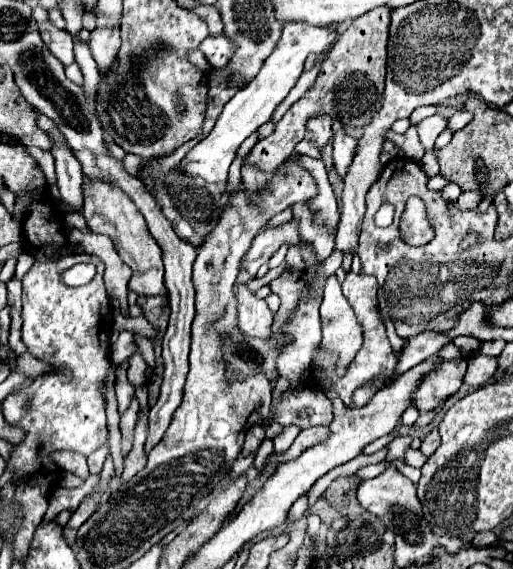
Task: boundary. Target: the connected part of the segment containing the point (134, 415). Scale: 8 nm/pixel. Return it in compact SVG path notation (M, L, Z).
M133 395L129 408L123 413L120 421L120 432L122 434L122 449L126 455L131 449L134 439L134 430L140 409L138 400Z

